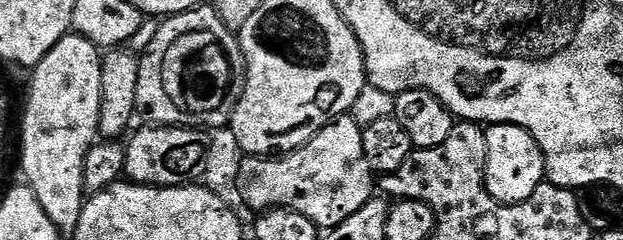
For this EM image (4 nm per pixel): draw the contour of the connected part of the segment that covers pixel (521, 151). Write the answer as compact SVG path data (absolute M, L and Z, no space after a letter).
M491 124L485 128L485 189L498 204L522 204L546 179L545 159L531 134L519 126Z

